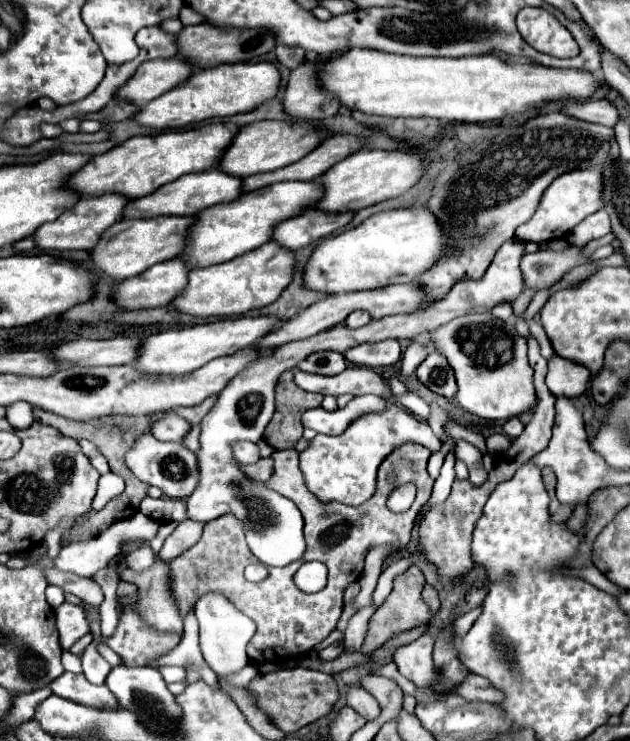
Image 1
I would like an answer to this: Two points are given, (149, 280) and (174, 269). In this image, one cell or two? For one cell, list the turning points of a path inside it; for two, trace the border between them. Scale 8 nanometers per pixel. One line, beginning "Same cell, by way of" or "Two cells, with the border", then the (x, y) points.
Same cell, by way of (161, 283)

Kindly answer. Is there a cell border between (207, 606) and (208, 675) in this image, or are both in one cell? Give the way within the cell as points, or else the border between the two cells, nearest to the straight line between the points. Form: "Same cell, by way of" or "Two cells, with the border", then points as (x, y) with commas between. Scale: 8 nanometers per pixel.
Two cells, with the border (194, 609), (195, 616), (199, 621), (199, 646), (202, 655), (204, 656), (206, 663), (208, 663), (208, 665), (217, 673), (217, 676), (219, 676)

